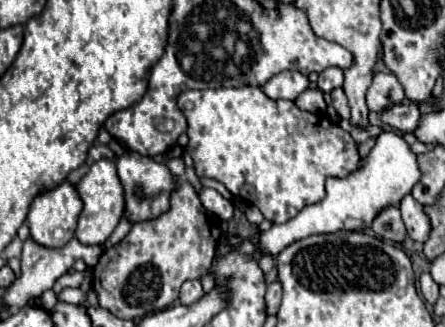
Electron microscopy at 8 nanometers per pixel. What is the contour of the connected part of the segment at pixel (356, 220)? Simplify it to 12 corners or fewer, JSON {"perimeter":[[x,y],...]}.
{"perimeter":[[399,131],[327,197],[259,231],[259,255],[337,231],[367,231],[413,191],[417,155]]}

